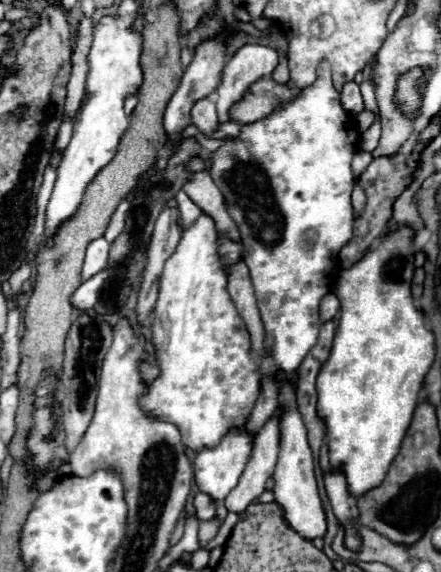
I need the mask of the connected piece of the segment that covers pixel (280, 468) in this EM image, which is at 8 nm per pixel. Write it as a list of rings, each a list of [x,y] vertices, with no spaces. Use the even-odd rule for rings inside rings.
[[[283,382],[279,402],[285,408],[285,414],[281,418],[281,452],[279,452],[279,462],[277,462],[277,468],[273,474],[273,480],[275,480],[273,496],[281,508],[287,524],[297,534],[301,534],[301,538],[305,538],[305,540],[323,538],[327,534],[327,516],[323,510],[323,500],[317,490],[317,480],[315,480],[315,470],[313,470],[313,454],[311,454],[311,448],[307,442],[307,430],[305,430],[303,420],[297,412],[295,392],[289,382]]]

